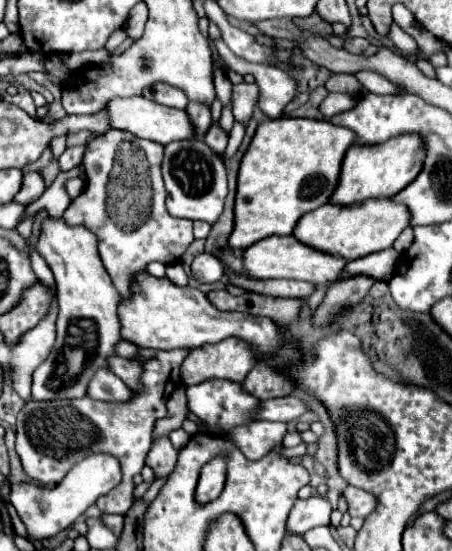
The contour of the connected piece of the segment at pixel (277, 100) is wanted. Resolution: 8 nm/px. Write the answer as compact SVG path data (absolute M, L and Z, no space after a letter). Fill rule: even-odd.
M221 40L213 42L215 48L219 50L221 58L225 60L225 64L239 72L239 74L253 74L259 88L261 88L261 96L259 96L259 108L261 112L265 112L267 118L279 118L279 114L283 112L285 104L297 94L299 84L297 80L293 80L287 72L283 72L281 68L269 68L265 64L249 64L243 62L241 58L237 58Z

